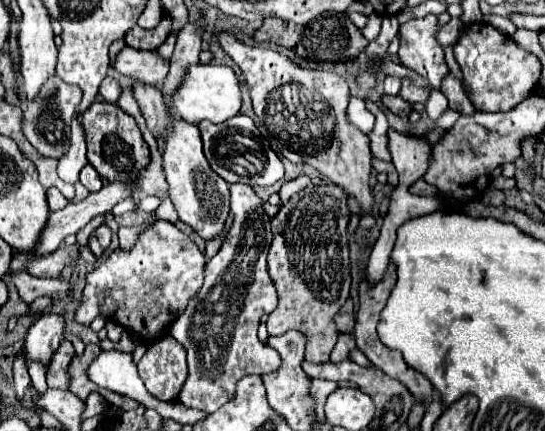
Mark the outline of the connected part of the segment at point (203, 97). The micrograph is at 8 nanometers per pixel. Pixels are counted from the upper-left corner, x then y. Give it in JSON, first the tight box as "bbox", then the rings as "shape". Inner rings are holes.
{"bbox":[172,64,240,124],"shape":[[[214,64],[190,66],[188,74],[184,74],[184,82],[180,82],[180,90],[172,94],[172,108],[176,110],[178,118],[184,118],[184,122],[202,122],[202,120],[210,120],[214,124],[226,122],[240,110],[238,80],[228,66]]]}

